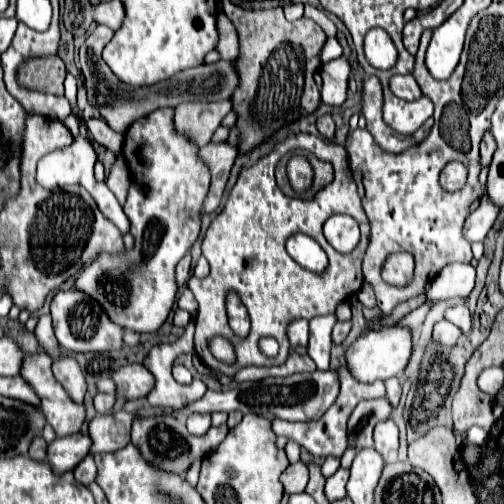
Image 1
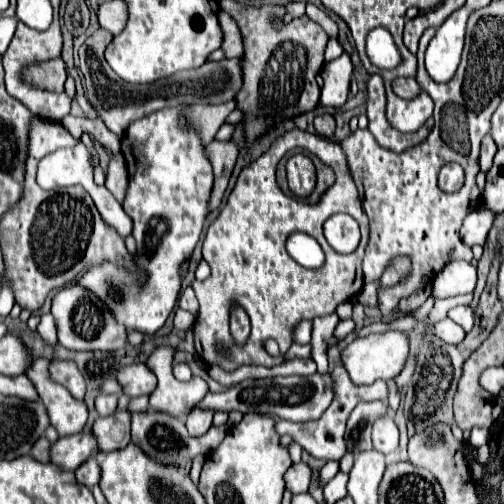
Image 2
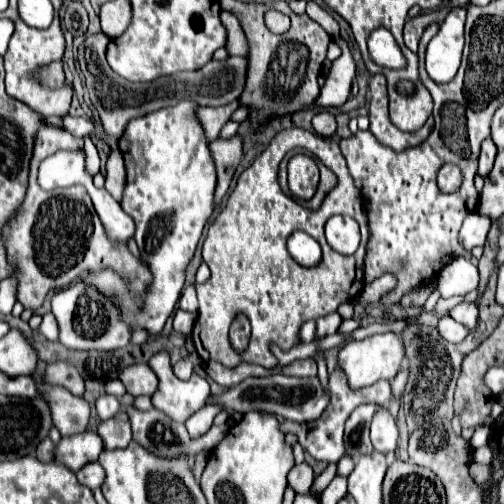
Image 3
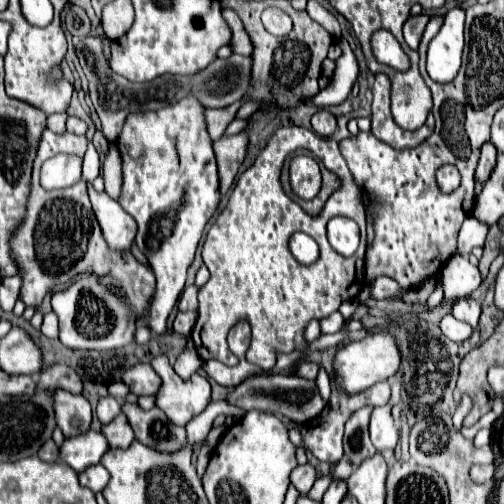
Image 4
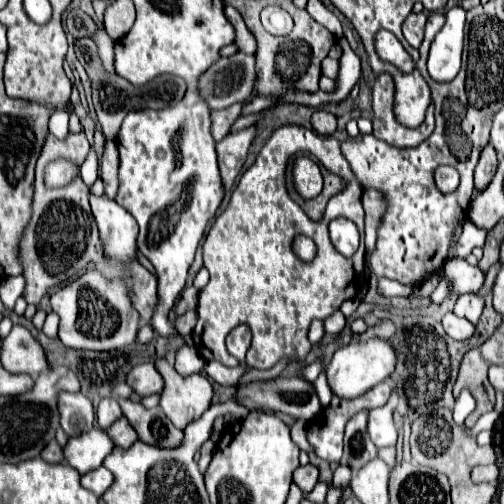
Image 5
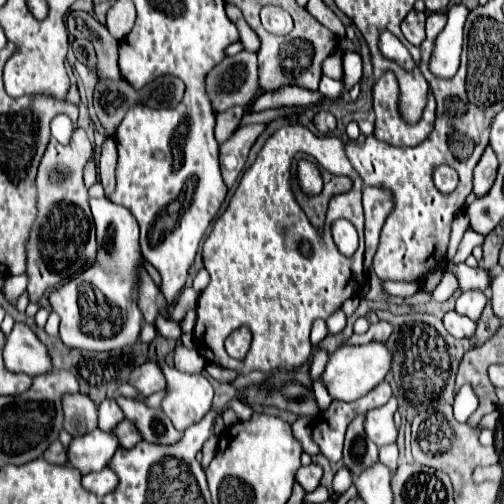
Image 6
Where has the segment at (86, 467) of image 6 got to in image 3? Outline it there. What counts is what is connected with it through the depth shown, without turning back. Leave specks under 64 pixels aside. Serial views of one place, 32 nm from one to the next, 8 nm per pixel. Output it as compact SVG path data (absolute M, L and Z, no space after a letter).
M82 432L76 436L66 436L56 444L54 462L64 464L72 472L76 472L84 464L96 460L102 450L104 446L96 432Z

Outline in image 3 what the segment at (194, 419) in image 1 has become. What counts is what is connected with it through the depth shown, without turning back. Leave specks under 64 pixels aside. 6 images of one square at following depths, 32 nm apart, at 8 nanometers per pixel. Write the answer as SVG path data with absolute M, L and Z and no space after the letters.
M208 404L204 408L200 410L200 412L196 412L193 414L187 421L186 421L186 428L191 438L199 438L206 434L208 430L213 425L213 420L216 416L216 414L219 414L222 411L226 411L228 413L231 413L230 411L227 411L225 408L222 408L222 406Z

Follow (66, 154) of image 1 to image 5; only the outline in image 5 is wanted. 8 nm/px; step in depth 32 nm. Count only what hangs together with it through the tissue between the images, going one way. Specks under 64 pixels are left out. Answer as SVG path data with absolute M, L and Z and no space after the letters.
M64 158L48 162L44 168L44 184L48 186L64 186L76 176L78 176L78 164Z

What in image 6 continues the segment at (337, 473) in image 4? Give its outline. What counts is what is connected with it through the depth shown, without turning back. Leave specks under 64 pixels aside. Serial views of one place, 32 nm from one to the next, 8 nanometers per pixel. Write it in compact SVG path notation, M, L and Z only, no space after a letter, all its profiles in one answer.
M340 468L340 470L334 474L334 492L344 494L350 486L352 486L352 474L348 472L348 468Z

